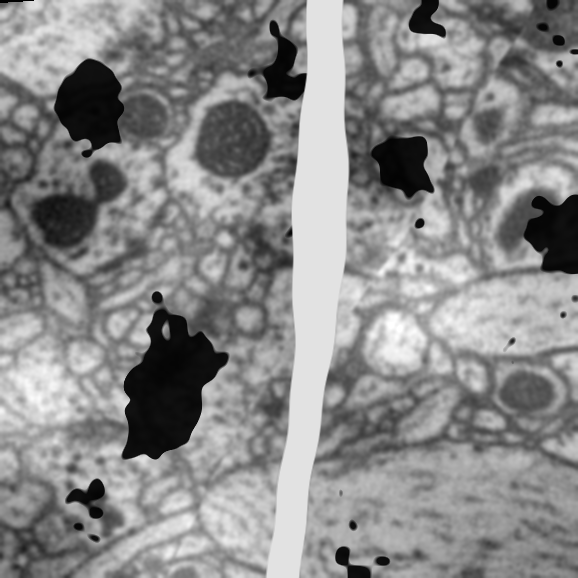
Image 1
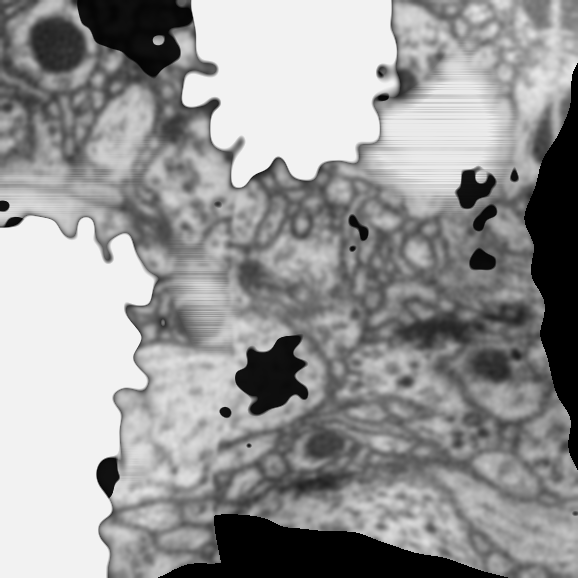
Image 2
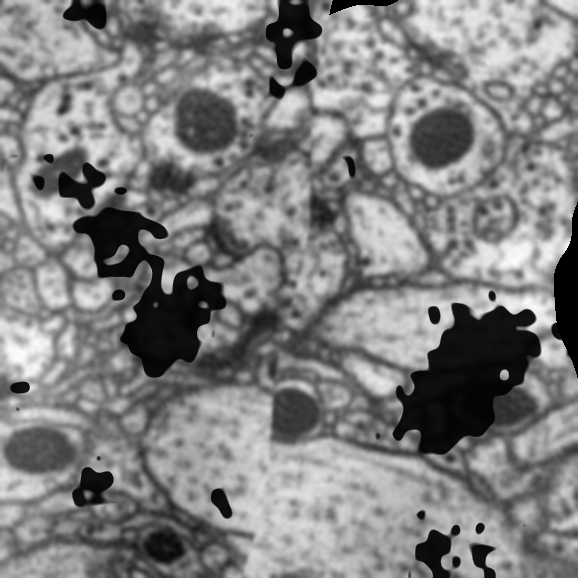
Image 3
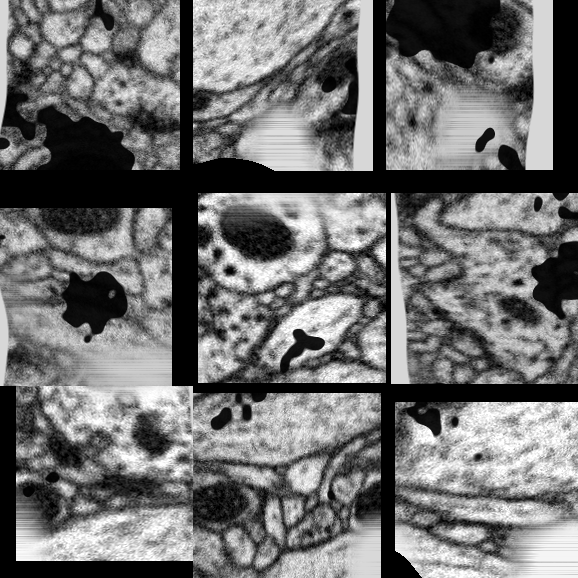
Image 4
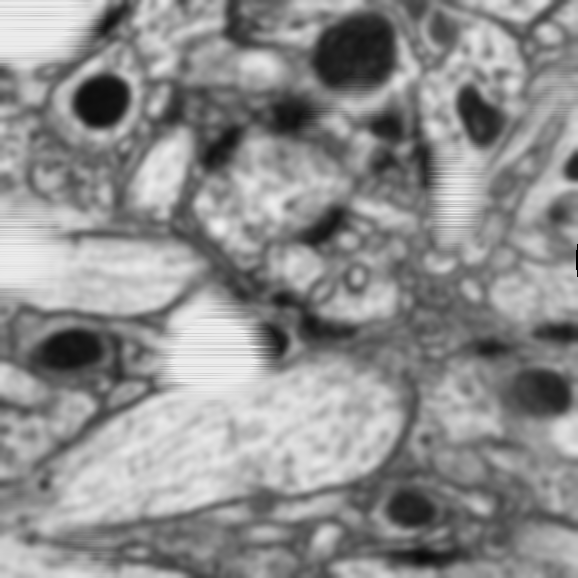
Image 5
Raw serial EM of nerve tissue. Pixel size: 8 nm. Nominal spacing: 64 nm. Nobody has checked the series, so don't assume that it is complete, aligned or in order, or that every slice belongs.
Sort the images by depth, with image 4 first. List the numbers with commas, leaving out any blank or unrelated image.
4, 3, 5, 2, 1

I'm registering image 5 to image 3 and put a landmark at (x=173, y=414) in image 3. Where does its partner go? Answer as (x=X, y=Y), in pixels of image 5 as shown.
(x=376, y=366)

